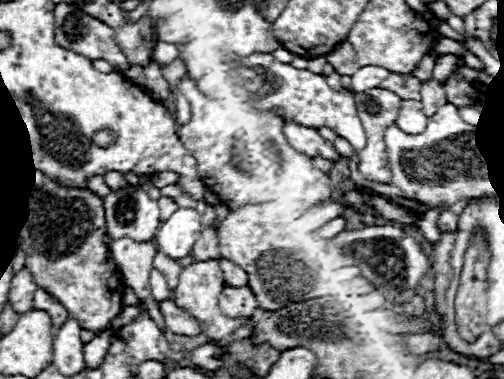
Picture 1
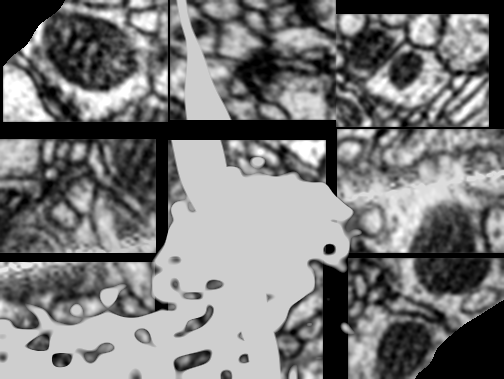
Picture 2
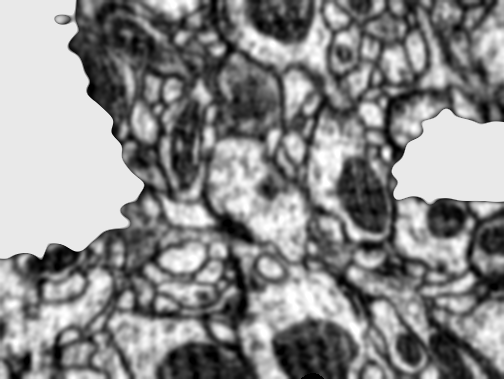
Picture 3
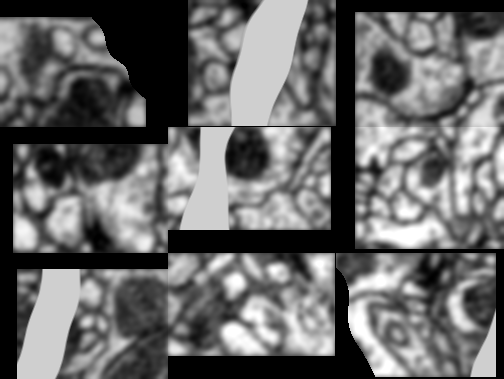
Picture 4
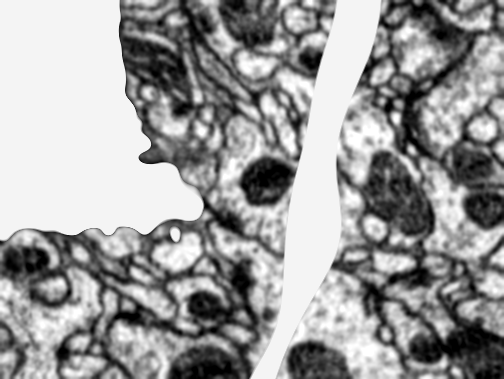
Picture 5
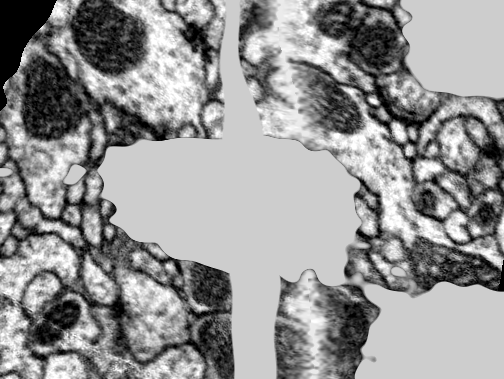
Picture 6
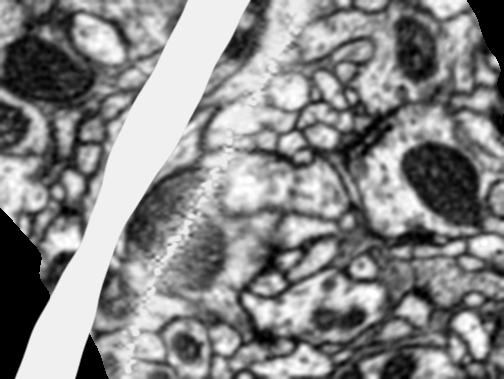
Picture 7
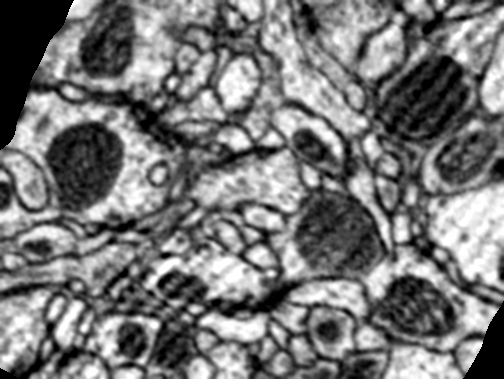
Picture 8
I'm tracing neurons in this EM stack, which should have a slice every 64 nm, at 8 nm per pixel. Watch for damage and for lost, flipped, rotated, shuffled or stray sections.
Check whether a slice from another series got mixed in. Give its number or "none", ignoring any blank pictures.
none

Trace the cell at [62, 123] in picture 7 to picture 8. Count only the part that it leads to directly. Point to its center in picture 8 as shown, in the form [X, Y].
[410, 190]

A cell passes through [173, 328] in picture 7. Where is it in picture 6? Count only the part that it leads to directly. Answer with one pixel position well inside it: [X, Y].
[428, 198]

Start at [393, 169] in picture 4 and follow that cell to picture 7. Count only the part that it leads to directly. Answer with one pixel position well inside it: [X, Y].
[221, 375]

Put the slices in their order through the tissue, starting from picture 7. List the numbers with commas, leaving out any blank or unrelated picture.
7, 8, 2, 3, 6, 5, 1, 4

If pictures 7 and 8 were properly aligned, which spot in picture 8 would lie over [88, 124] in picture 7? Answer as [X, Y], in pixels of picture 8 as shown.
[390, 159]

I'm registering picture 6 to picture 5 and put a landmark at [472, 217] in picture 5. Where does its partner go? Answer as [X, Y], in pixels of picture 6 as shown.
[323, 29]

